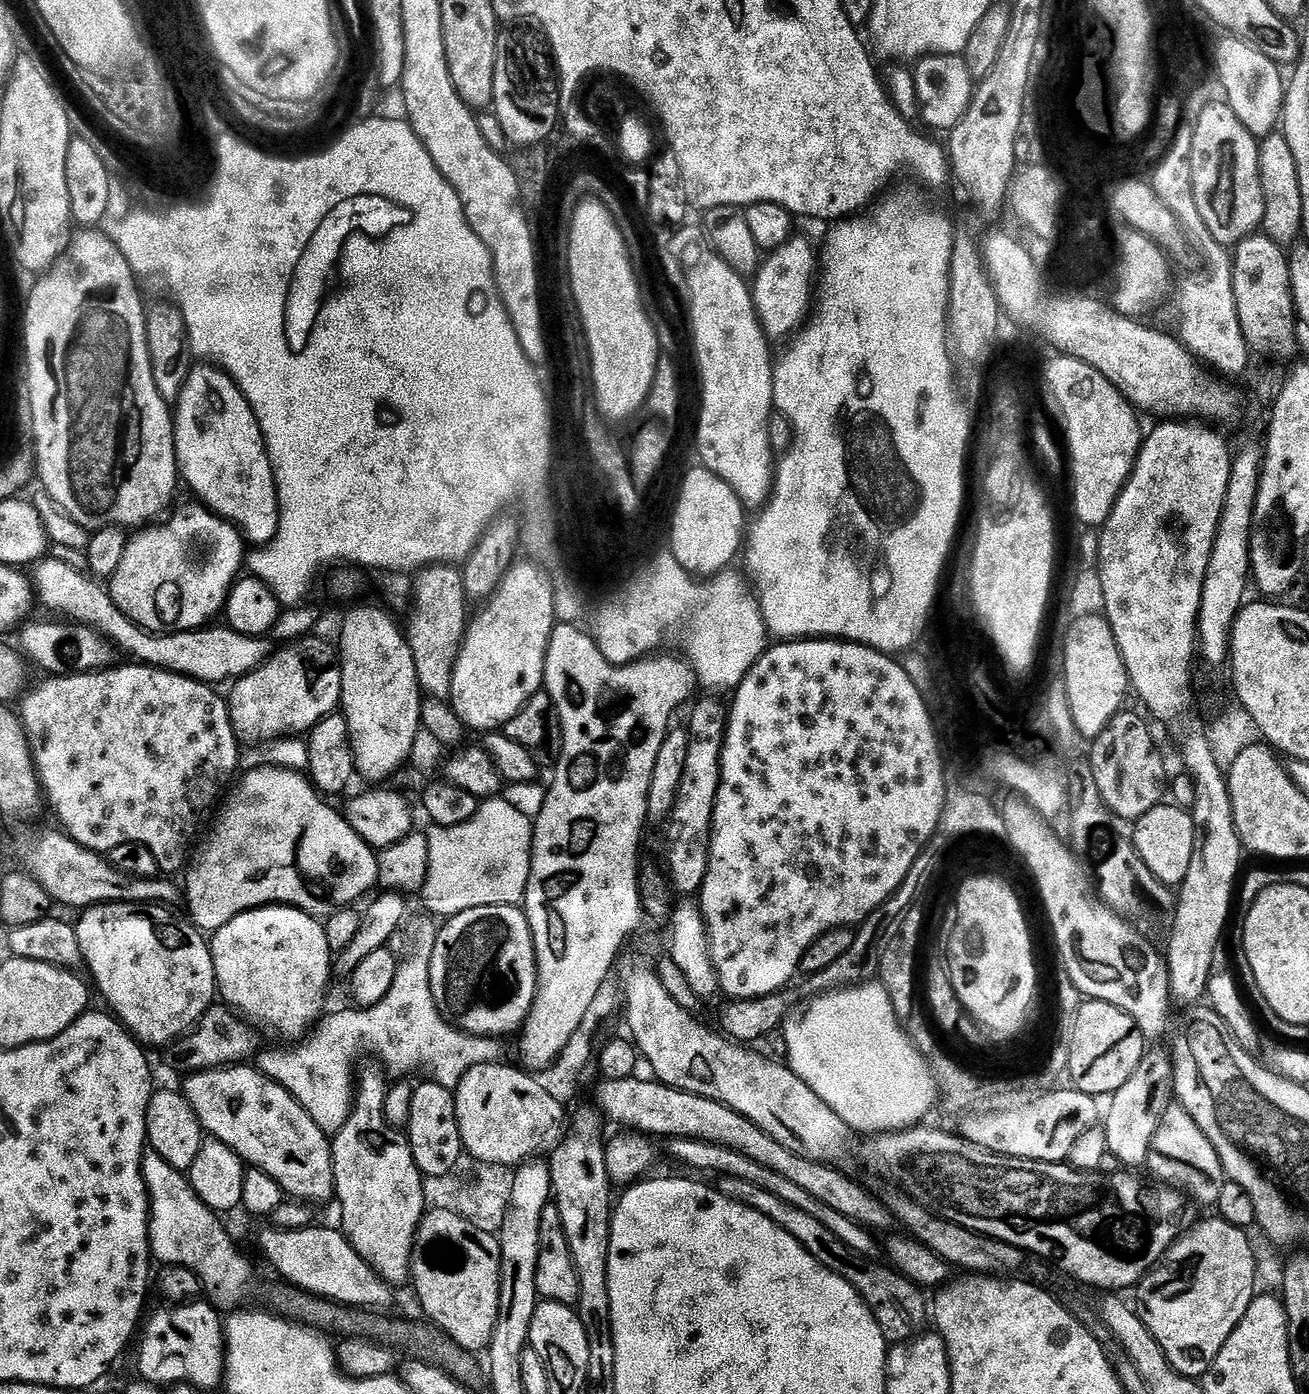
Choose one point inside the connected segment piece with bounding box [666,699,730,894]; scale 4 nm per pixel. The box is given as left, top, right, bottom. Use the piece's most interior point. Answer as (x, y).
(690, 826)

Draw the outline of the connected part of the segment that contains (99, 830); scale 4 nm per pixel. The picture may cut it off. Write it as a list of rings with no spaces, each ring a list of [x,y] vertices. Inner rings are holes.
[[[136,662],[129,663],[129,665],[129,668],[113,666],[102,672],[77,672],[70,676],[45,679],[45,684],[40,685],[32,693],[29,691],[23,697],[24,705],[18,708],[18,715],[24,721],[24,731],[28,733],[28,744],[32,748],[32,761],[36,763],[36,770],[40,774],[40,784],[46,795],[47,803],[51,807],[52,804],[56,807],[56,816],[64,823],[63,831],[67,835],[79,842],[82,847],[101,854],[112,852],[114,846],[144,844],[150,850],[150,854],[154,854],[161,873],[183,873],[194,848],[192,839],[195,838],[196,831],[200,828],[200,819],[212,803],[215,805],[221,799],[222,793],[229,787],[228,779],[232,775],[233,777],[237,775],[236,763],[240,760],[242,748],[228,717],[227,699],[223,695],[219,696],[216,693],[219,691],[215,687],[204,684],[200,680],[192,680],[188,676],[180,676],[176,672],[166,672],[162,668],[141,666]]]

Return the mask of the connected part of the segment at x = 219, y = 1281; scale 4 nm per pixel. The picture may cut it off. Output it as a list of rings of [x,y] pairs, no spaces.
[[[151,1150],[144,1154],[144,1184],[148,1188],[150,1201],[150,1252],[161,1261],[161,1265],[177,1264],[183,1268],[189,1268],[200,1279],[200,1287],[203,1295],[207,1297],[213,1308],[224,1314],[232,1314],[243,1309],[244,1304],[252,1296],[252,1283],[256,1276],[252,1273],[252,1264],[236,1249],[230,1233],[224,1229],[224,1224],[219,1215],[207,1208],[198,1198],[198,1194],[192,1189],[185,1173],[179,1172],[170,1162],[166,1162],[157,1152]]]

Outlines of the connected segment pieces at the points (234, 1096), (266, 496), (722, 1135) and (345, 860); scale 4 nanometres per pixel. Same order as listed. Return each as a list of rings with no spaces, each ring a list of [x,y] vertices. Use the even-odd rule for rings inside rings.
[[[256,1066],[213,1068],[211,1072],[191,1073],[185,1080],[188,1081],[182,1085],[184,1097],[196,1111],[201,1129],[209,1137],[221,1140],[226,1146],[230,1146],[230,1150],[239,1154],[245,1165],[260,1168],[266,1174],[270,1174],[270,1178],[274,1178],[274,1182],[278,1182],[281,1190],[293,1201],[313,1200],[314,1203],[324,1206],[333,1199],[336,1183],[329,1137],[281,1084],[273,1082]]]
[[[216,366],[193,367],[188,373],[184,389],[174,401],[176,425],[176,463],[179,475],[196,491],[195,499],[212,509],[218,516],[231,520],[240,529],[245,541],[263,546],[276,537],[280,521],[280,503],[276,493],[276,479],[272,463],[264,447],[264,435],[248,400],[227,372]]]
[[[647,1078],[648,1080],[640,1079],[604,1080],[597,1086],[597,1101],[595,1100],[595,1103],[611,1123],[613,1120],[616,1124],[625,1124],[628,1127],[625,1129],[635,1130],[637,1133],[647,1134],[652,1138],[668,1136],[667,1138],[701,1140],[707,1144],[717,1144],[718,1146],[734,1150],[738,1154],[744,1154],[746,1158],[756,1156],[754,1162],[759,1162],[760,1156],[764,1156],[764,1144],[768,1144],[770,1134],[766,1134],[758,1126],[754,1126],[754,1122],[750,1122],[742,1114],[738,1114],[734,1110],[730,1110],[726,1105],[714,1102],[710,1098],[702,1098],[701,1096],[695,1096],[689,1092],[666,1086],[655,1078]]]
[[[271,766],[272,768],[256,768],[253,772],[248,772],[244,777],[239,777],[240,785],[236,789],[233,787],[227,793],[226,799],[219,805],[220,813],[216,816],[216,821],[212,824],[212,829],[208,832],[208,837],[204,840],[204,845],[195,849],[190,863],[186,868],[186,877],[188,876],[188,888],[186,884],[186,904],[188,900],[188,912],[191,923],[205,933],[214,934],[226,922],[230,922],[238,914],[249,912],[251,908],[262,908],[265,906],[291,906],[300,908],[310,916],[317,918],[327,918],[332,915],[333,911],[338,908],[347,908],[355,905],[355,900],[360,900],[367,894],[371,888],[377,887],[379,876],[379,862],[377,853],[368,845],[362,837],[359,836],[344,819],[339,811],[336,812],[327,804],[321,793],[307,779],[300,777],[299,771],[283,766]]]

